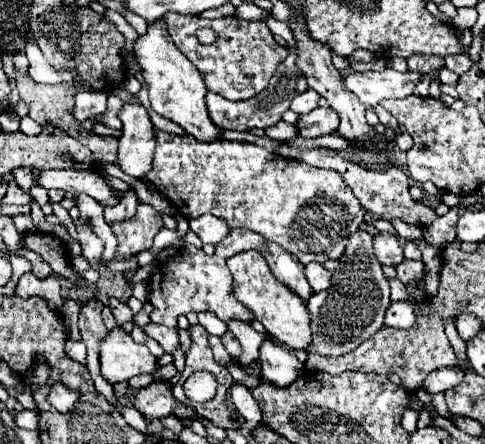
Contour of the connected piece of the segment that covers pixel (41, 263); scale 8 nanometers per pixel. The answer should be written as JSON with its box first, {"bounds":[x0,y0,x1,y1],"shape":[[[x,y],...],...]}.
{"bounds":[15,247,51,277],"shape":[[[24,247],[19,253],[15,253],[15,255],[25,257],[31,263],[33,273],[35,273],[37,277],[47,277],[47,275],[51,275],[51,267],[34,251]]]}

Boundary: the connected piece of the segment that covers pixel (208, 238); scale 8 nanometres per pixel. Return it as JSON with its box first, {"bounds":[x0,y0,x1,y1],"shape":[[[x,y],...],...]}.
{"bounds":[189,213,229,245],"shape":[[[209,213],[201,215],[197,219],[191,219],[189,227],[201,237],[203,243],[213,243],[213,245],[223,241],[229,231],[229,227],[227,227],[227,223],[223,223],[223,219],[209,215]]]}

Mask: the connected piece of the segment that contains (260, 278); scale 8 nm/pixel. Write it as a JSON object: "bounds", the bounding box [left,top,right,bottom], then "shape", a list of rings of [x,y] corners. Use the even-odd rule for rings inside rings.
{"bounds":[227,251,311,349],"shape":[[[259,251],[237,253],[227,259],[227,267],[233,275],[233,293],[237,301],[243,303],[253,313],[253,319],[259,319],[263,323],[265,331],[271,337],[277,337],[279,341],[287,343],[293,349],[305,349],[311,343],[309,315],[305,303],[273,277]]]}

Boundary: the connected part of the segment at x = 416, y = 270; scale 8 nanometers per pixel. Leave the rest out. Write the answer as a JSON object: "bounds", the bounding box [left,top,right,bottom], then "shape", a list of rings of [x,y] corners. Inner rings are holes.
{"bounds":[395,259,425,283],"shape":[[[403,259],[403,263],[399,263],[399,267],[395,267],[395,269],[397,269],[397,277],[399,277],[403,283],[409,283],[409,281],[413,281],[413,279],[425,269],[425,265],[423,265],[423,261]]]}

